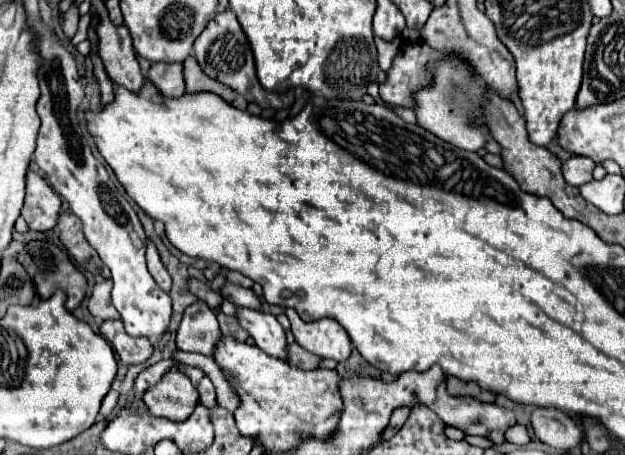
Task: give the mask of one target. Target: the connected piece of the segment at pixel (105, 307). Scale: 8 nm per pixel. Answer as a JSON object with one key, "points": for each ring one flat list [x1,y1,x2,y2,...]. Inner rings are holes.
{"points":[[102,279,94,285,90,301,88,301,88,311,98,319,98,321,106,321,106,319,120,319,116,307,112,305,110,299,110,291,112,291,112,281,110,279]]}

